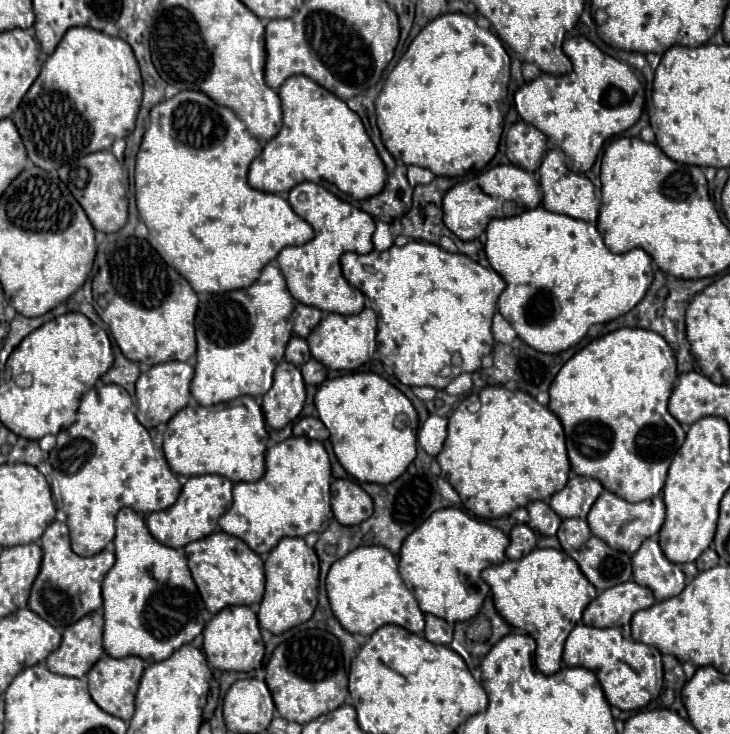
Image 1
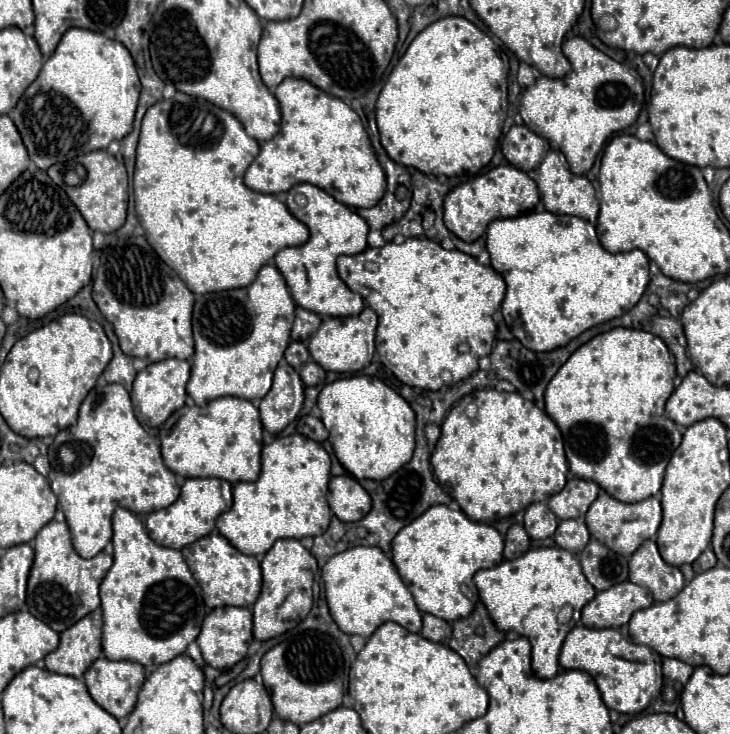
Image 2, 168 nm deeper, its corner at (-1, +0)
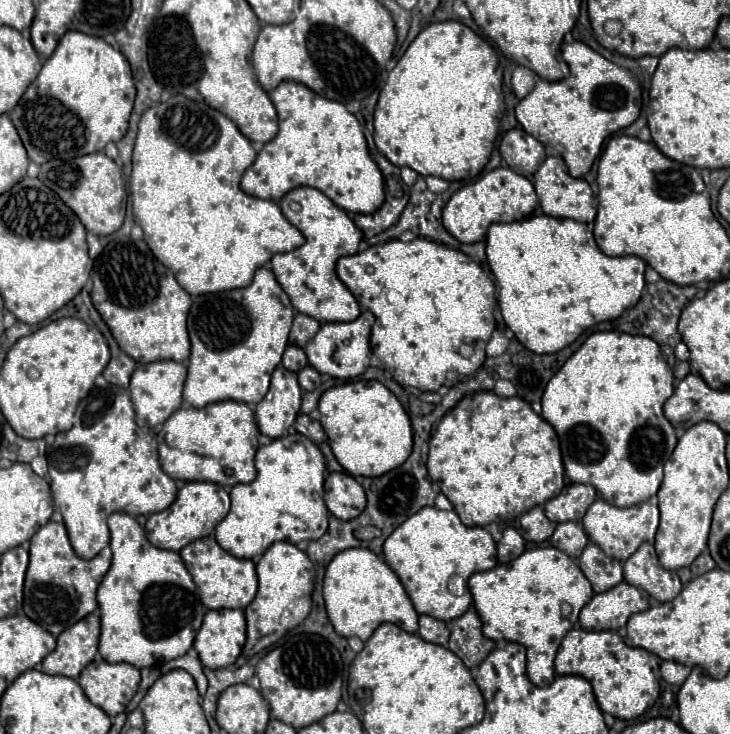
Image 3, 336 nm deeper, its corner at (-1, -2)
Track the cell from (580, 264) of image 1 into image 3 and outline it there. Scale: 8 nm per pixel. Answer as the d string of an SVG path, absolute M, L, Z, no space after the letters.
M540 214L520 222L492 224L486 235L486 256L498 284L498 306L506 326L528 350L536 354L554 354L572 344L586 328L618 318L624 310L636 306L644 290L646 264L642 258L610 258L602 254L586 224L570 218Z

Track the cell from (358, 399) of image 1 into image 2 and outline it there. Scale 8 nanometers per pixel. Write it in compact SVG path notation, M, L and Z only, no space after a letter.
M348 376L326 384L317 398L317 407L322 412L322 422L330 432L330 444L340 464L358 480L384 480L398 472L414 452L414 424L416 414L410 404L390 386L386 386L376 376Z

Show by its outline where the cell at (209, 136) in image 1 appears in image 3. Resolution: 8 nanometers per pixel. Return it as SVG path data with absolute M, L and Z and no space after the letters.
M180 94L172 96L166 102L156 102L154 106L150 106L138 124L138 138L134 144L134 154L132 154L132 176L130 176L130 196L132 196L132 210L134 210L134 222L140 224L140 228L144 230L144 242L148 244L148 248L152 250L152 254L156 254L156 258L160 262L164 262L164 266L168 266L178 284L192 296L198 294L212 294L212 292L224 292L224 290L234 290L234 288L244 288L248 286L248 282L252 282L254 272L264 266L274 254L278 252L290 252L296 246L304 244L304 236L282 216L280 208L270 202L270 200L260 200L254 196L248 196L240 190L240 178L244 174L244 170L254 162L256 158L256 150L252 148L250 140L236 128L236 124L226 118L224 114L220 114L218 110L210 108L204 102L194 102L190 98L184 98Z

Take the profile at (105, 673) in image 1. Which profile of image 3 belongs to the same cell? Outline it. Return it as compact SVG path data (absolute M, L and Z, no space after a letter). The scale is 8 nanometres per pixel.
M94 660L78 676L78 684L92 704L108 716L126 710L130 698L138 692L140 672L132 664L108 664Z

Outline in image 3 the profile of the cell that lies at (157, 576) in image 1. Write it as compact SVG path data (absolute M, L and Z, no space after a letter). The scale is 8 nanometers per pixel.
M112 514L108 528L112 566L100 582L96 598L102 622L100 656L110 664L126 662L136 668L148 668L184 656L202 626L204 606L180 554L152 546L142 526L128 514Z

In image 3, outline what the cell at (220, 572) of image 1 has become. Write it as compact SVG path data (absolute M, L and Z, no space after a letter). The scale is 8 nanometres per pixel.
M212 536L200 538L200 540L184 546L180 550L180 556L182 556L188 572L192 574L192 578L198 586L200 600L206 608L214 608L214 610L218 610L218 608L240 608L242 610L256 596L258 576L254 570L254 562L234 558L232 554L222 550Z

